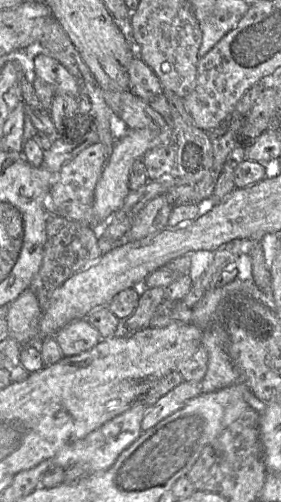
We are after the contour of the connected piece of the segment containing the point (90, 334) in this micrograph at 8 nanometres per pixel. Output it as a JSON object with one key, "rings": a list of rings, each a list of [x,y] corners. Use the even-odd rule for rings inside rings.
{"rings":[[[86,318],[68,323],[53,337],[66,357],[90,350],[101,339],[99,331]]]}

